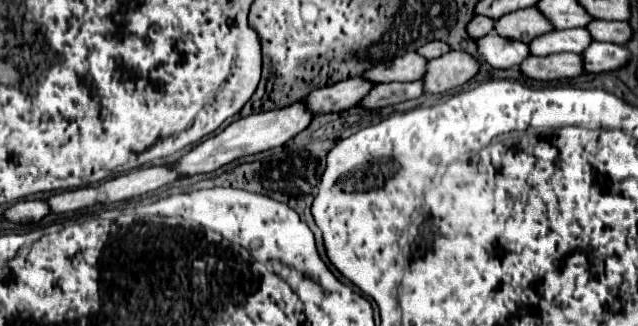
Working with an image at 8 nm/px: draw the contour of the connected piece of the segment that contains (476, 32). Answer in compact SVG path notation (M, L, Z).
M475 16L475 18L469 22L469 26L467 26L469 36L475 38L475 40L491 34L493 30L495 30L495 20L493 20L493 18L487 18L487 16Z

